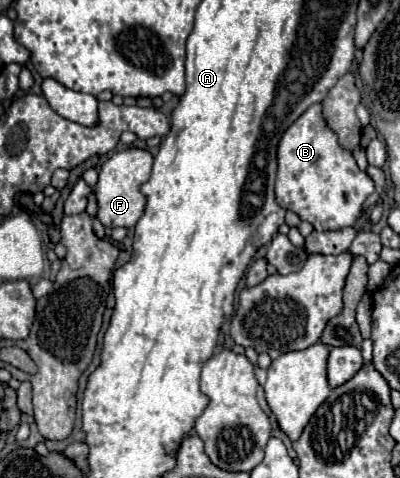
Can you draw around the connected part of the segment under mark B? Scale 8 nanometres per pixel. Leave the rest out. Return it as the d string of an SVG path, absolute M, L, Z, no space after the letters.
M311 105L279 139L275 201L309 221L317 231L349 227L361 215L363 201L375 191L373 179L361 171L353 153L339 147L335 131L323 123L323 105Z

